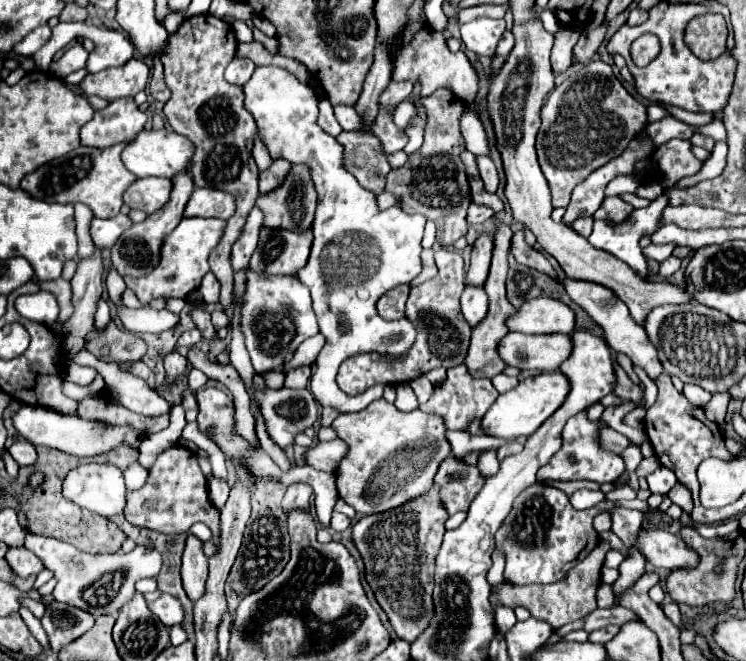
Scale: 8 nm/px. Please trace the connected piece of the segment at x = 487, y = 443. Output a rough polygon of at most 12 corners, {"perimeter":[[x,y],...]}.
{"perimeter":[[448,430],[457,457],[512,442],[486,435]]}

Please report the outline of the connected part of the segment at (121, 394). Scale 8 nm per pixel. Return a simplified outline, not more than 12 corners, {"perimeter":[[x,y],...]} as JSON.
{"perimeter":[[82,352],[76,362],[102,374],[120,406],[150,418],[170,412],[168,402],[120,364]]}

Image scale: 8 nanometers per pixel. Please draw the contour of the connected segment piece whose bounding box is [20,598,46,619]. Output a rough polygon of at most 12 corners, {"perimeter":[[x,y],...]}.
{"perimeter":[[20,598],[38,619],[45,613],[45,606],[31,598]]}

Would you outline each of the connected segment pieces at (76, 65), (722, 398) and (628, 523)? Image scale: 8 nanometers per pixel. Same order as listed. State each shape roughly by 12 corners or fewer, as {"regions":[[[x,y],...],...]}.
{"regions":[[[82,44],[64,52],[49,72],[65,78],[84,68],[88,52]],[[728,392],[712,394],[704,406],[706,416],[718,426],[724,424],[730,402]],[[612,508],[612,532],[630,548],[640,530],[638,510]]]}

